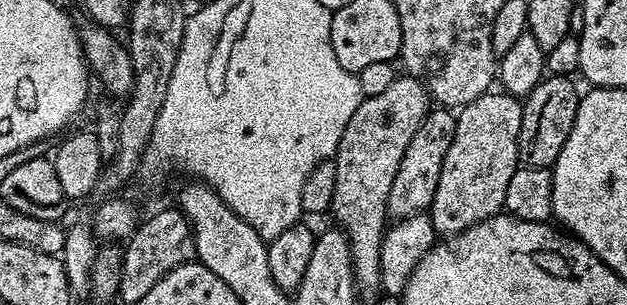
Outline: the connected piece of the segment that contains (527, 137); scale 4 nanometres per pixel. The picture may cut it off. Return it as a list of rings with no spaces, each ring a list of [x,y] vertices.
[[[548,75],[522,101],[519,135],[519,163],[522,167],[550,169],[557,162],[557,154],[561,154],[561,146],[565,146],[565,138],[569,138],[569,130],[573,130],[577,118],[581,92],[575,89],[573,81],[571,76]]]

